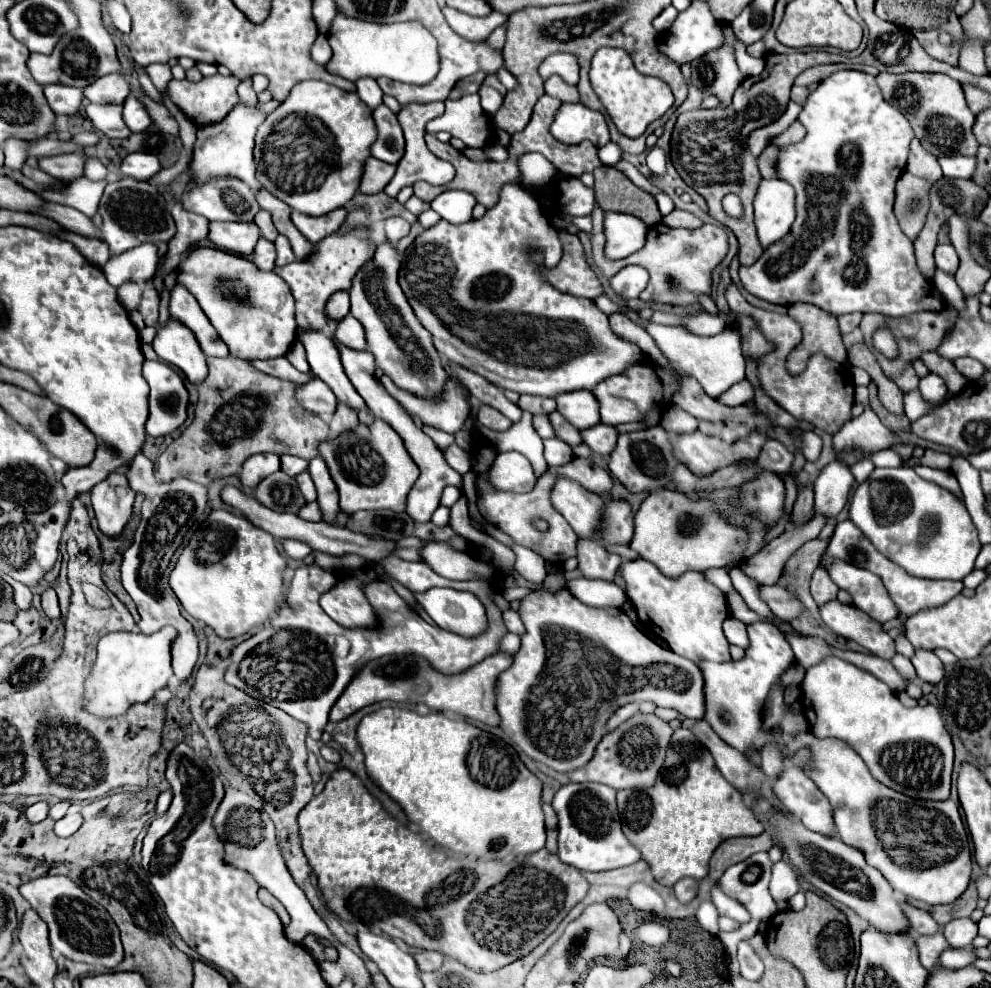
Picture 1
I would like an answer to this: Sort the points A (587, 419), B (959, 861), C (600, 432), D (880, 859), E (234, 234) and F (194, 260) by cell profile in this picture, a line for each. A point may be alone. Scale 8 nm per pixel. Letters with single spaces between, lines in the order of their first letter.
A
B D
C
E
F

